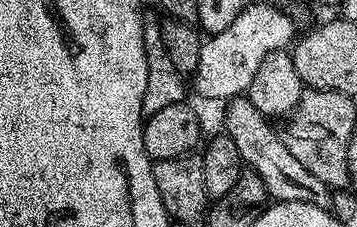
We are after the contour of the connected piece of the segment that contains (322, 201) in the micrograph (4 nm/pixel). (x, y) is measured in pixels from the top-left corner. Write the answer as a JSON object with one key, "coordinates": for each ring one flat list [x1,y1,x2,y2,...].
{"coordinates":[[248,97,231,99,225,107,225,134,230,135,232,141,236,141,236,149,240,149,243,164,257,173,260,181,264,181,267,196,271,200,279,203,304,201,324,208,331,206,331,192,328,188,320,181,316,181,316,177,312,177,312,173,308,173,308,169,304,169,304,165,300,165,296,157,292,157,288,145,284,145,282,135,274,132,274,127,270,124,273,122,264,113,260,113,260,109,256,109,256,105,252,105]]}

